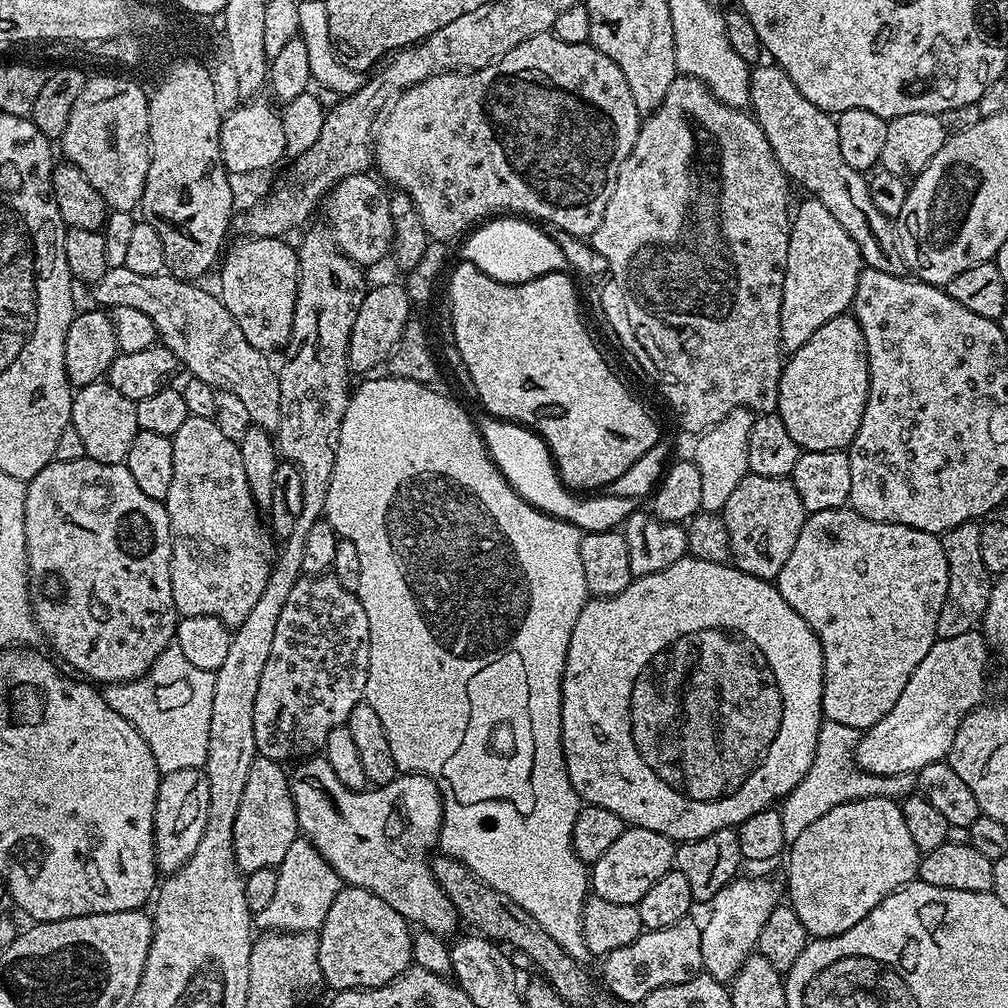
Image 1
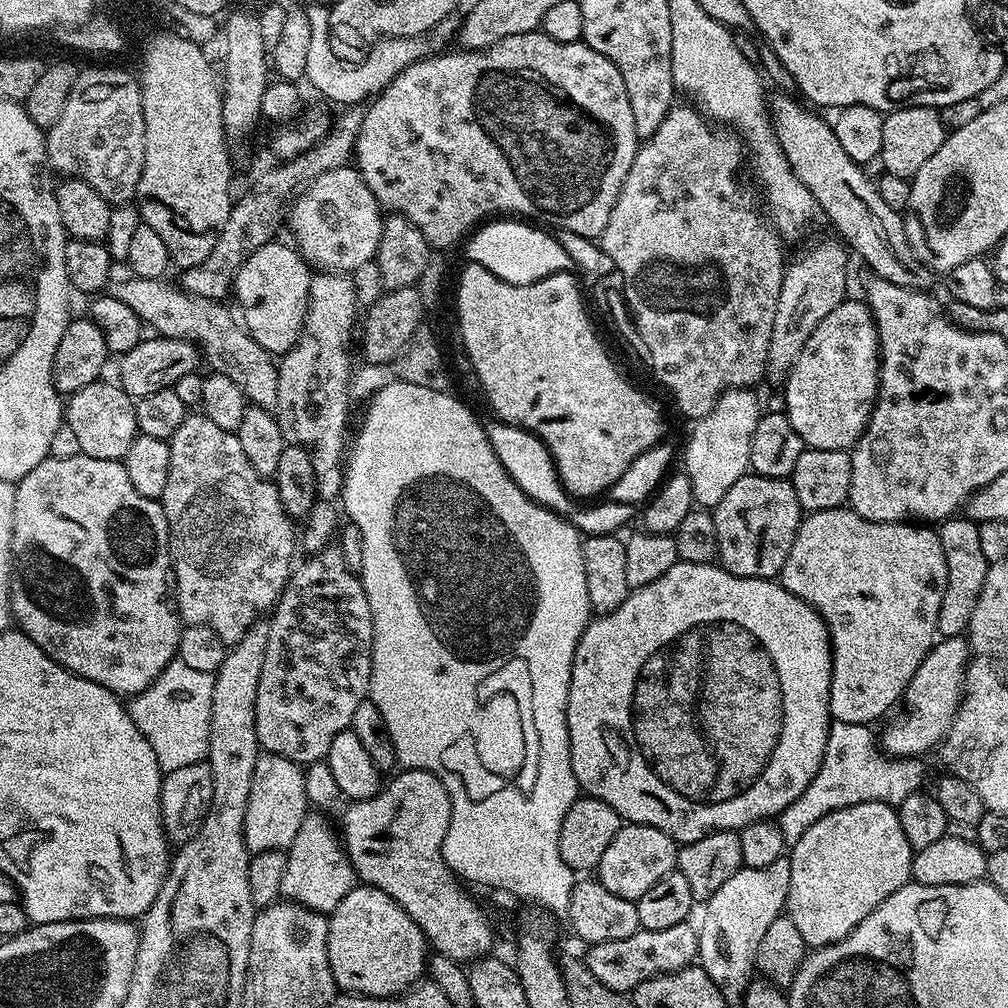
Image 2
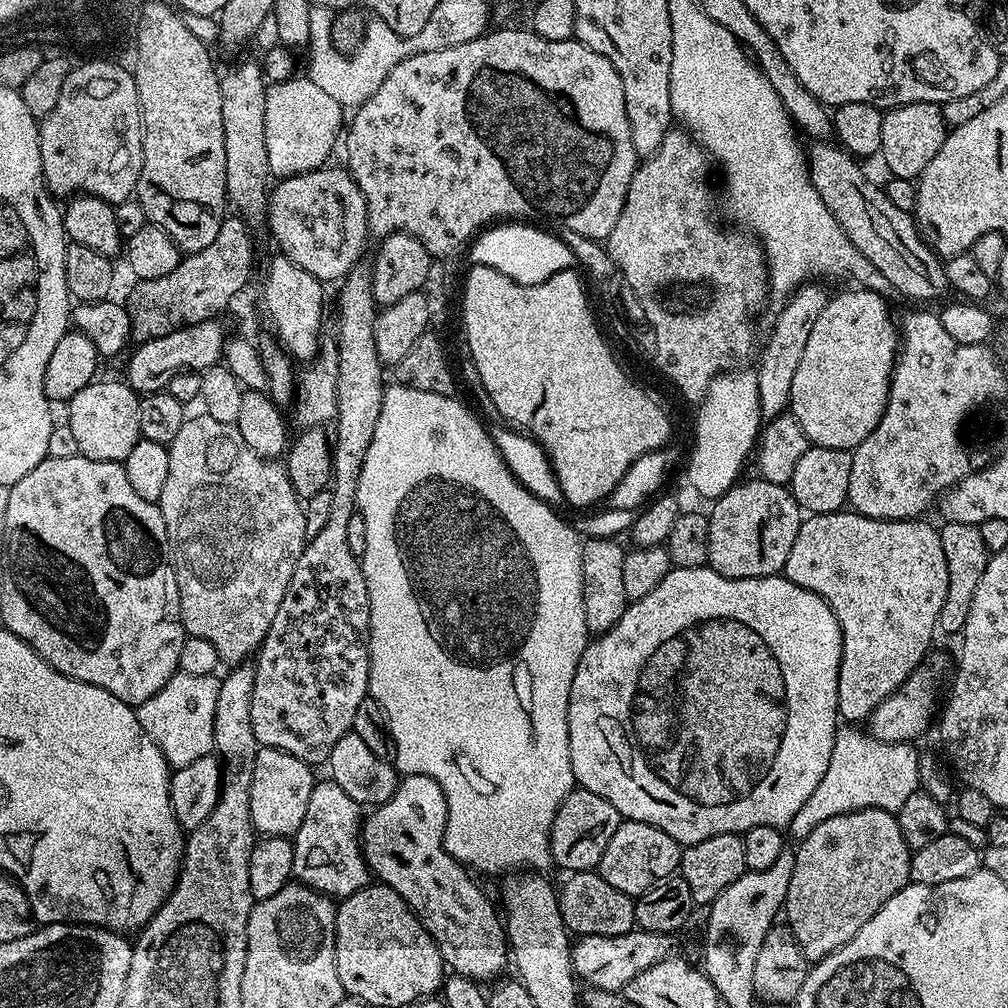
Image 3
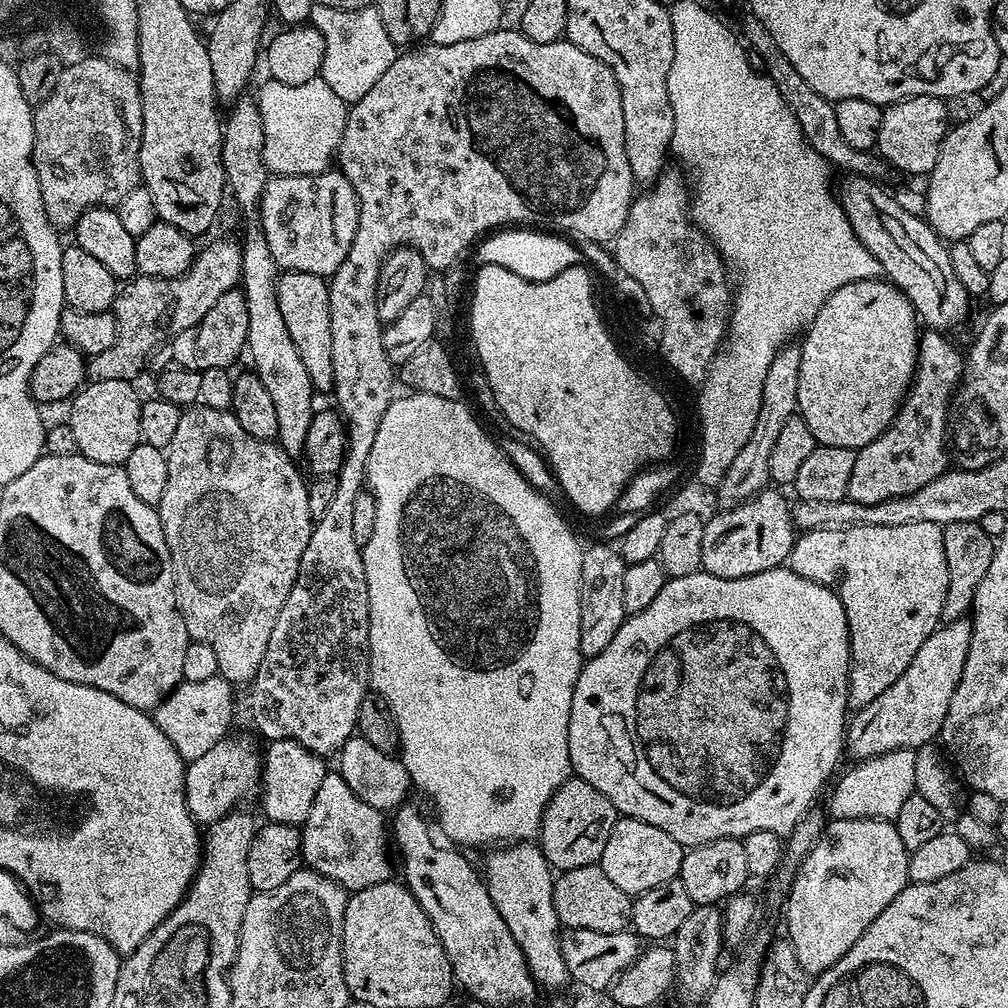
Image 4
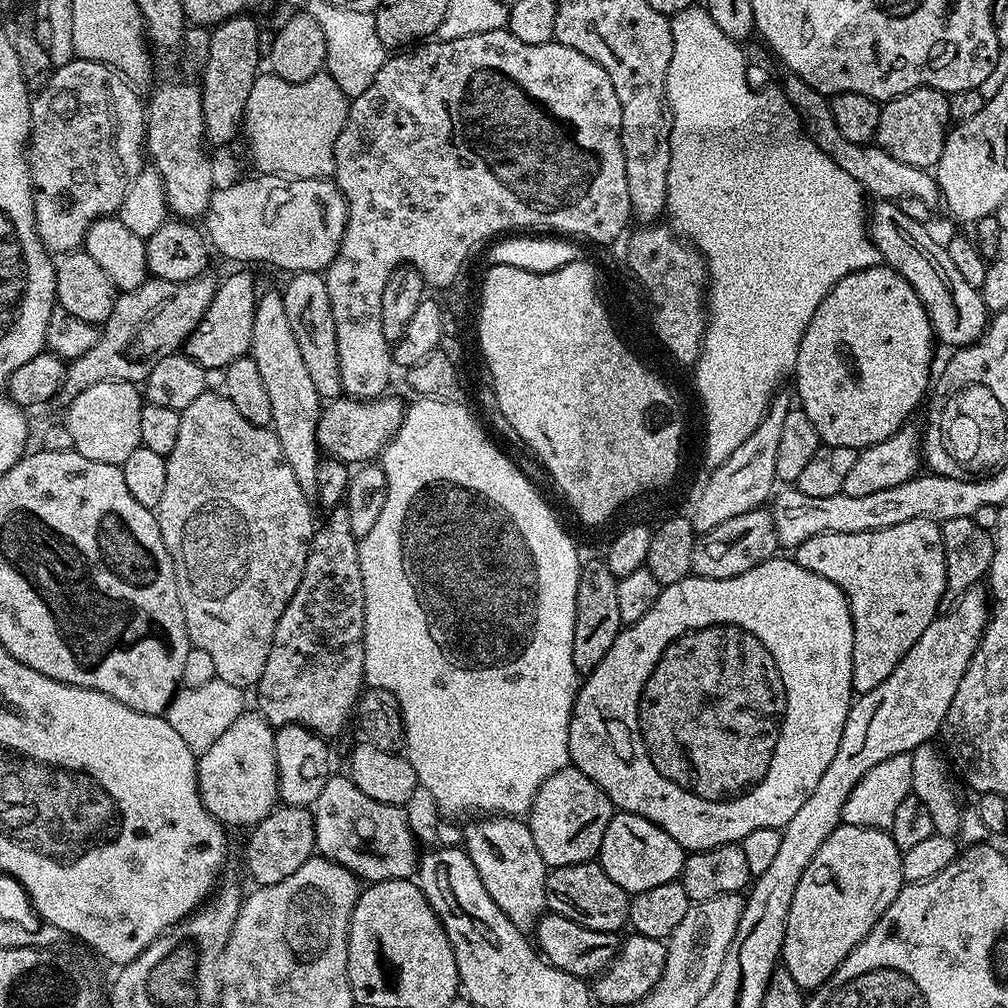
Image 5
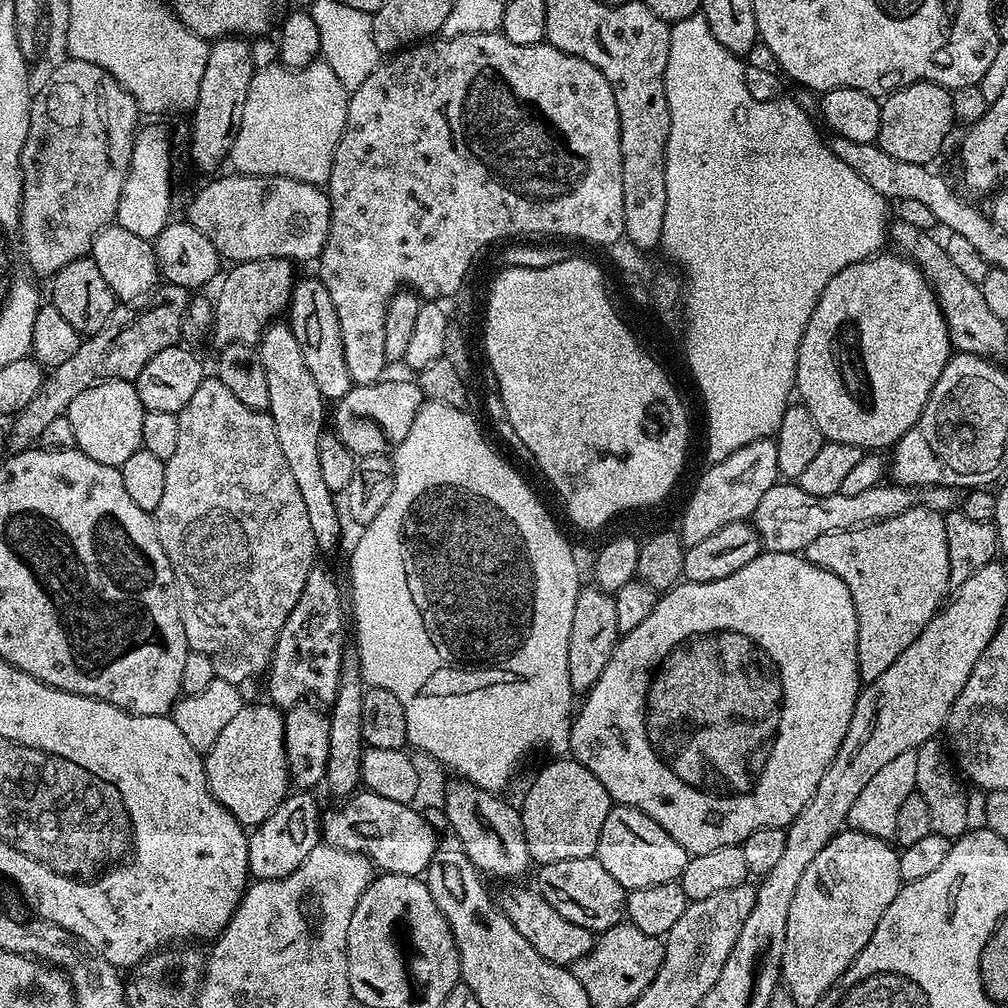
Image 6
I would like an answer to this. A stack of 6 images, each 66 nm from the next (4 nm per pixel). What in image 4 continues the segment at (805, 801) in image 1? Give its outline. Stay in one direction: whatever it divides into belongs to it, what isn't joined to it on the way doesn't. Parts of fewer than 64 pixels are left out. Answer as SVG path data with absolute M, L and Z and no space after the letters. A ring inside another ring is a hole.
M910 748L890 750L881 756L872 756L868 760L853 763L849 772L841 771L835 777L828 796L827 815L834 820L846 818L874 818L875 820L895 821L906 798L914 793L915 751Z

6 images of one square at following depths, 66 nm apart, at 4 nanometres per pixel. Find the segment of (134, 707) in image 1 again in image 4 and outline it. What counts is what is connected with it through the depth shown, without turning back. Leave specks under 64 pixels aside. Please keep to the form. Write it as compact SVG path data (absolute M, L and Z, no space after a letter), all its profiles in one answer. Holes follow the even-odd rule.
M223 676L206 678L206 682L182 682L154 709L156 725L170 738L174 750L185 762L202 758L219 740L229 735L232 724L233 685Z

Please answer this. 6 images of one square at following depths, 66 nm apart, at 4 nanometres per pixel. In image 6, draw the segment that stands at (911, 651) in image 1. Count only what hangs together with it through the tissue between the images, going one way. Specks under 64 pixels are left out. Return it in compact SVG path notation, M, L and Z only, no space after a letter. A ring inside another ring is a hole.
M923 506L894 514L894 518L879 520L876 524L822 534L804 548L802 555L814 566L830 570L830 574L842 578L846 590L850 590L850 598L854 598L858 618L858 670L864 682L882 678L882 674L890 670L898 654L922 634L924 627L940 611L950 592L950 554L946 550L944 516Z

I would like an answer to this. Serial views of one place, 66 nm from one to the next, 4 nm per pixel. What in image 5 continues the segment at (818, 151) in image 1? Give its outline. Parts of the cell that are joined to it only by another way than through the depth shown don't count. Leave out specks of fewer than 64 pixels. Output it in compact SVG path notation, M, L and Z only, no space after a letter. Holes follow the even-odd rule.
M876 200L873 205L873 208L871 205L868 216L868 226L874 246L880 252L880 259L887 267L900 272L902 278L906 278L906 282L910 282L910 286L914 286L914 294L918 294L932 323L935 339L939 343L941 340L942 343L949 344L949 349L952 350L964 348L968 344L973 344L975 340L979 340L980 335L987 330L990 319L988 307L980 297L980 289L970 286L970 282L966 282L966 278L962 278L962 274L955 268L954 261L950 258L947 247L941 241L939 244L927 232L929 229L925 225L914 222L914 218L902 214L899 203L891 200Z

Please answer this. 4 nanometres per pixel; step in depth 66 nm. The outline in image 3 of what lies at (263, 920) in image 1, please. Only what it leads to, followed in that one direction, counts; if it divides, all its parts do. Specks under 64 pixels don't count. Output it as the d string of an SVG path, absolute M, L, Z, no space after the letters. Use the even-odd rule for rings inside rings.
M331 778L317 781L310 794L306 817L292 837L294 850L293 877L325 896L343 898L369 883L370 873L360 847L362 808Z

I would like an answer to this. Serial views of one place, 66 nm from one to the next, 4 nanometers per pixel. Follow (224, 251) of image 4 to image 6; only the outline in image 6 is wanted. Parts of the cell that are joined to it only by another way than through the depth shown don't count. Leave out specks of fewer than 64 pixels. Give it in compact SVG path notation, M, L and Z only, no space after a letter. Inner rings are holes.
M165 283L164 301L161 304L143 306L118 306L106 318L106 326L93 336L81 339L78 351L62 366L51 369L44 377L42 390L34 394L34 402L17 412L11 421L12 429L8 436L12 439L12 452L24 452L39 441L42 430L46 430L49 422L67 413L70 402L95 384L103 380L130 380L135 382L138 374L142 374L142 366L154 358L154 354L167 348L177 347L181 343L180 331L184 328L184 315L188 312L189 289Z

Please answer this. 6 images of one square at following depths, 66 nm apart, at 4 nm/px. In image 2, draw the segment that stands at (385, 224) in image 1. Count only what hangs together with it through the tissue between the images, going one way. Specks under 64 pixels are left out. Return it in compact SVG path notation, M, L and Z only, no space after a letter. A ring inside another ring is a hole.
M348 164L318 174L318 178L293 199L286 213L286 228L292 231L291 239L309 265L341 274L353 273L375 259L383 221L380 203L360 172Z

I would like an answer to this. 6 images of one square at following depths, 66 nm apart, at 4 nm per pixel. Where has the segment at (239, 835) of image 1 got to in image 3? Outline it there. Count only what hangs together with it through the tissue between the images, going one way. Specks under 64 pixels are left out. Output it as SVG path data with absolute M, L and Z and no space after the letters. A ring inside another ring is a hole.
M257 747L250 778L250 818L253 829L261 837L292 838L295 835L306 817L310 794L318 781L318 776L312 772L315 772L313 765L307 764L302 758L296 758L294 754L277 748Z

